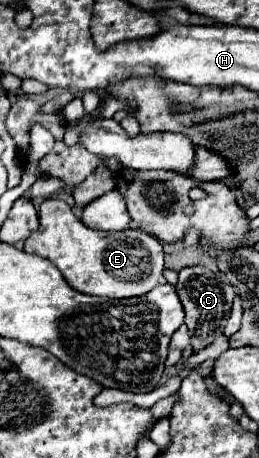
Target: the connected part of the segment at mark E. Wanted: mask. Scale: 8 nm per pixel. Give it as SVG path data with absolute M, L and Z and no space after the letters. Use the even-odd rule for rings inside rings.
M47 198L39 206L39 220L39 228L25 240L25 250L51 260L69 280L69 286L81 294L131 298L143 296L167 282L163 276L161 242L139 228L127 228L121 232L91 230L73 214L67 202L57 198Z

